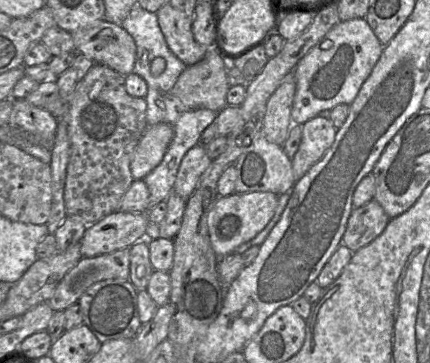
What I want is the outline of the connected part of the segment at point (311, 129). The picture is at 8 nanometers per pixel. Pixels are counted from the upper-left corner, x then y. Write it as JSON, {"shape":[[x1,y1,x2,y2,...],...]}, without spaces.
{"shape":[[316,116,302,125,300,146,291,160,296,181,317,163,331,147,337,129,332,121]]}

